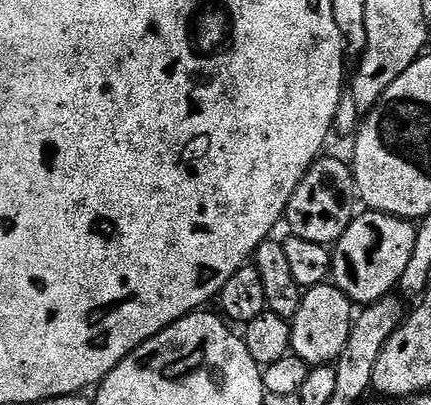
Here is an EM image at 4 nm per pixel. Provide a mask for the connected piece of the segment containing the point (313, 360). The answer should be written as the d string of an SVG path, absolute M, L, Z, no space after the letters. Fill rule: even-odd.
M322 284L308 287L301 295L299 312L295 312L289 327L292 353L305 361L310 368L336 363L349 339L354 317L354 303L350 302L338 286Z

